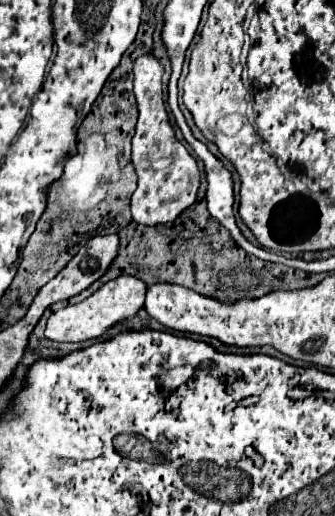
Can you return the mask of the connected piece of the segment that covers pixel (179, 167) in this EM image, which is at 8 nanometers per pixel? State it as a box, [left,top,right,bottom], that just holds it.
[131,54,199,226]

